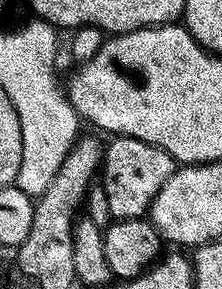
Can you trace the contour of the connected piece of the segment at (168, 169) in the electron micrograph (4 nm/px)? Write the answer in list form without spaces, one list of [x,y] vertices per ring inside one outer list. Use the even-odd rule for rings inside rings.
[[[129,135],[111,140],[104,148],[102,164],[102,186],[113,220],[138,219],[149,214],[154,197],[166,185],[168,178],[176,172],[178,164],[158,145],[138,141]]]

